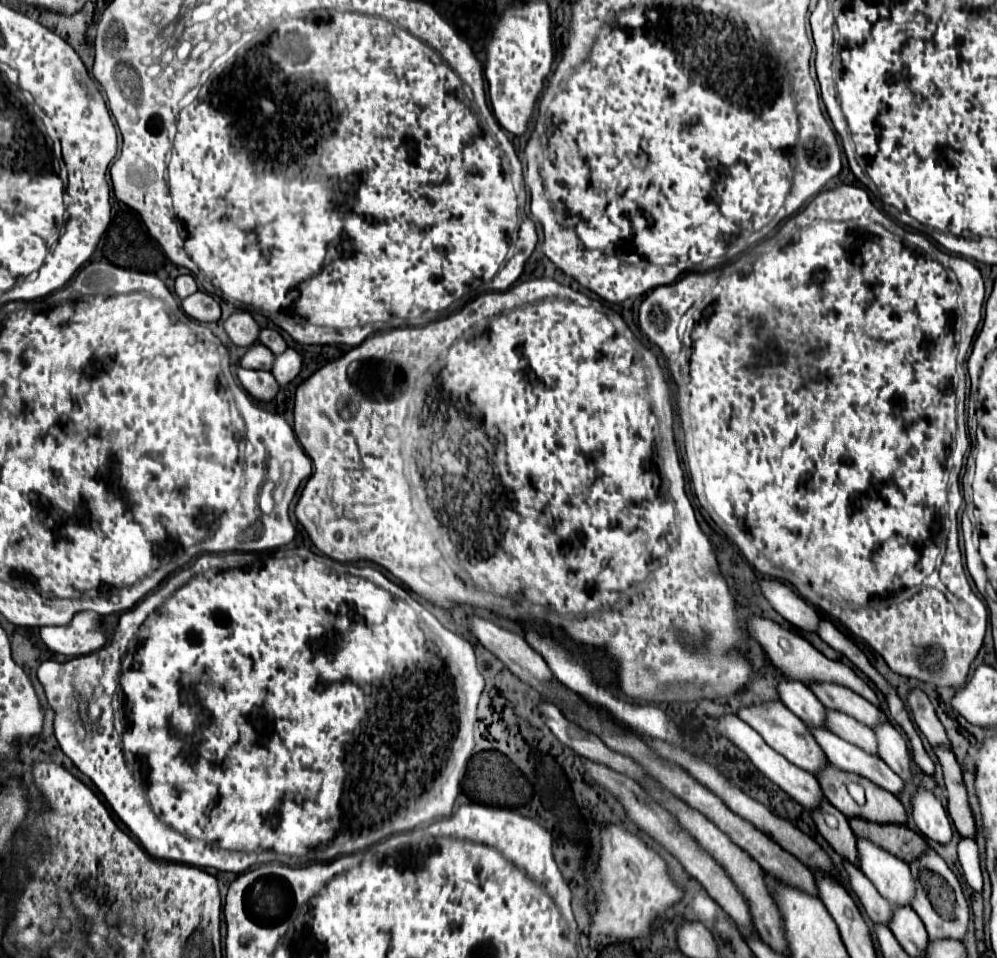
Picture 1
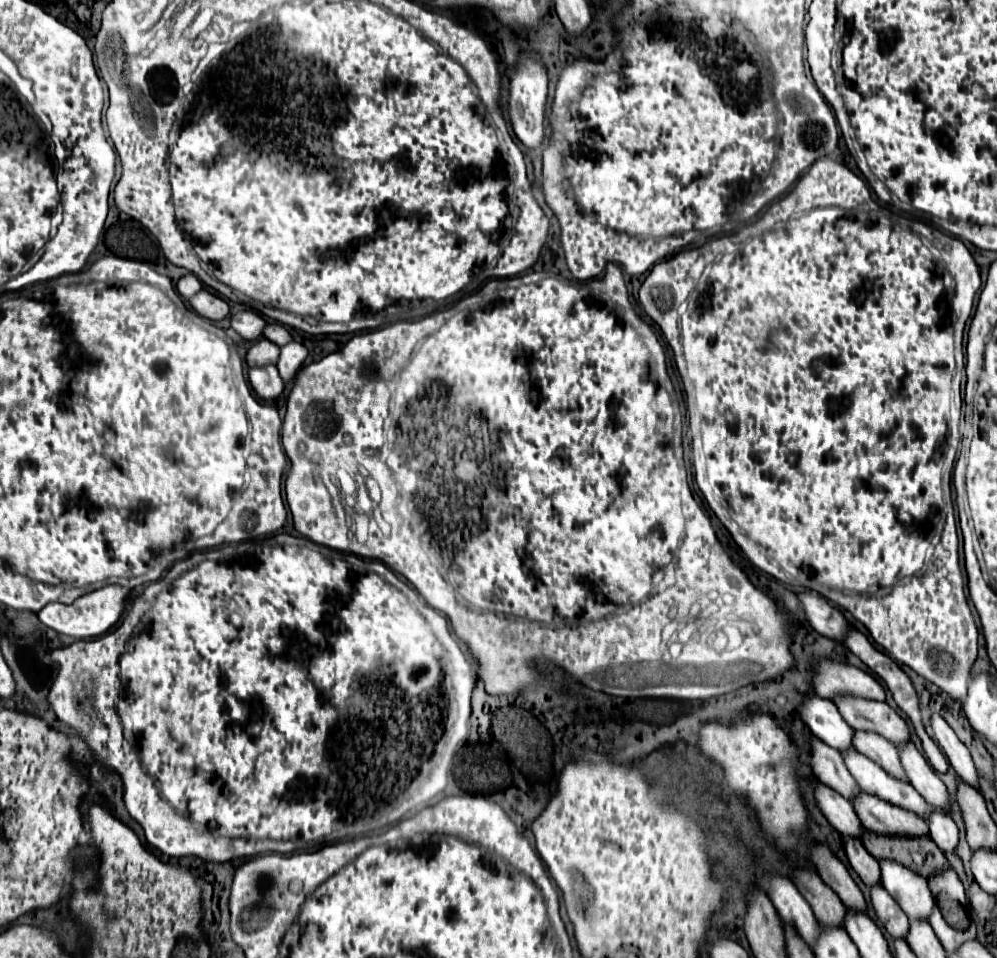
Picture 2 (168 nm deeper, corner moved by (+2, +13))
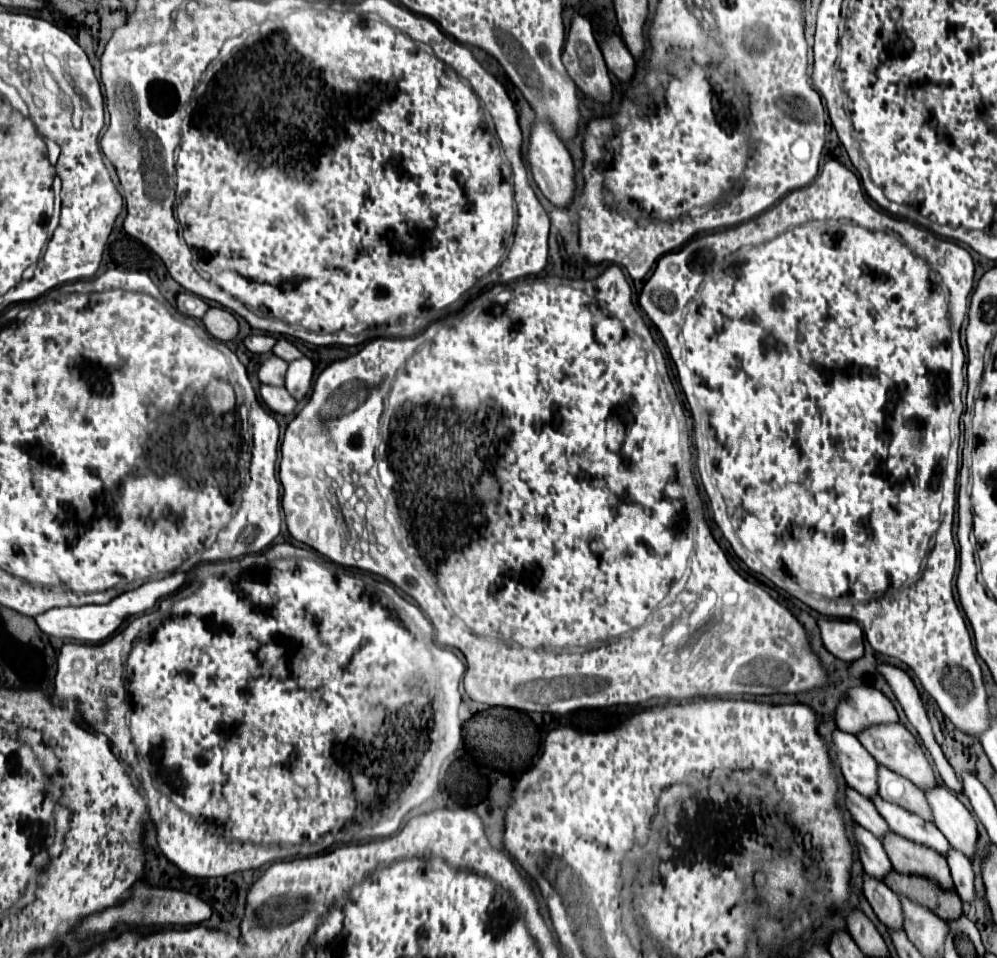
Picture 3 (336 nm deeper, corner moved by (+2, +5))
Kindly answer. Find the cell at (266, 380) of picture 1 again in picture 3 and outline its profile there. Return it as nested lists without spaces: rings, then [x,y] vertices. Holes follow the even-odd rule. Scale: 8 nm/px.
[[[261,385],[259,389],[263,403],[273,411],[273,413],[281,413],[281,415],[289,415],[297,401],[289,395],[289,391],[285,387],[273,387],[273,385]]]

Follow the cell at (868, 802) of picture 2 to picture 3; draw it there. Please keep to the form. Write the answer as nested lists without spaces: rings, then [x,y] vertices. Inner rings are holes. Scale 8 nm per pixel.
[[[889,831],[881,843],[889,861],[893,863],[893,869],[901,869],[905,873],[929,873],[929,877],[937,877],[937,881],[943,885],[953,885],[947,861],[935,849],[909,841],[895,831]]]

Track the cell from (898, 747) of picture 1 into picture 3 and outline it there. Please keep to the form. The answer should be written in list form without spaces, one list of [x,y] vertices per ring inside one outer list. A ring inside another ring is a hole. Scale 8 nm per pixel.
[[[941,785],[923,789],[923,793],[937,829],[955,849],[963,851],[967,857],[973,857],[977,851],[977,823],[965,805],[955,797],[955,793]]]

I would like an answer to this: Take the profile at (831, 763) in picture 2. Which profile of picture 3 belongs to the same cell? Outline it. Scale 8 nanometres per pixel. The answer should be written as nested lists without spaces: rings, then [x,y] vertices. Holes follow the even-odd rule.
[[[845,787],[845,807],[851,813],[853,821],[869,829],[875,837],[881,839],[885,835],[885,829],[889,829],[889,825],[885,825],[885,819],[877,813],[873,803],[861,793],[857,793],[853,787]]]

